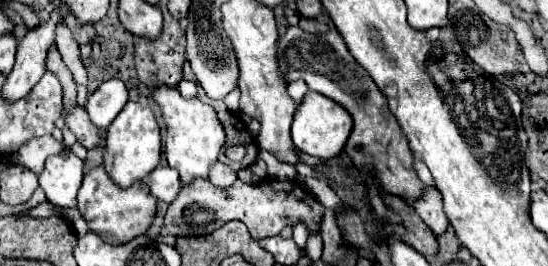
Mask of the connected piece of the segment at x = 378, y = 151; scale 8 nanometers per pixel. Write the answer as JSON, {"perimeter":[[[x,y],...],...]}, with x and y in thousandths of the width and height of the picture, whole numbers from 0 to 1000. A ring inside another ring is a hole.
{"perimeter":[[[600,83],[600,120],[560,128],[546,98],[531,98],[509,150],[509,241],[524,301],[553,293],[560,323],[597,368],[619,383],[644,436],[644,496],[630,541],[630,579],[648,624],[670,624],[692,677],[695,707],[735,752],[765,752],[776,729],[776,692],[754,632],[754,571],[746,534],[706,398],[706,368],[681,316],[681,293],[641,211],[622,128]],[[641,211],[641,218],[637,218]]]}

